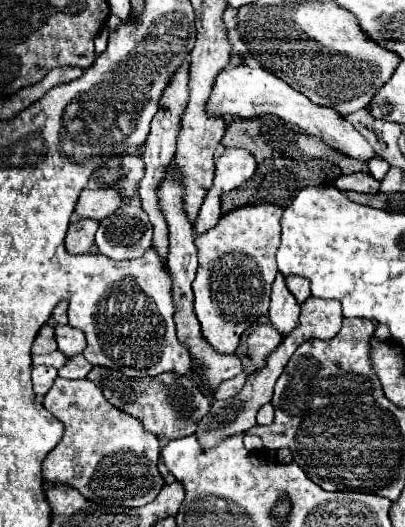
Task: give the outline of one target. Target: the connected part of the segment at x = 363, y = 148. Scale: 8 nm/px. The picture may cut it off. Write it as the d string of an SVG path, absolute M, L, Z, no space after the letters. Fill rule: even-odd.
M232 66L222 70L222 74L218 74L216 82L214 82L214 90L208 98L208 114L210 116L220 116L222 120L250 120L262 114L270 114L270 116L278 116L284 122L292 122L298 128L306 130L308 134L322 138L322 142L326 142L328 146L332 146L334 150L340 150L342 154L360 160L360 162L368 162L368 158L374 158L376 152L374 148L368 144L368 140L354 130L354 126L344 120L336 110L326 108L326 106L318 106L314 102L310 102L302 92L294 90L292 86L288 86L286 82L278 80L274 74L270 74L268 70L256 66Z

